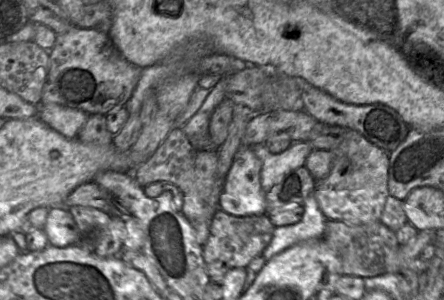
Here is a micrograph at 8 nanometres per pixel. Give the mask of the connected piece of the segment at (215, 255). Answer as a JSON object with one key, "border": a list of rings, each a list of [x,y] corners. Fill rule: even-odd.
{"border":[[[218,209],[211,221],[210,235],[203,247],[203,257],[210,279],[233,268],[247,268],[249,262],[263,253],[276,227],[266,214],[235,216]]]}

